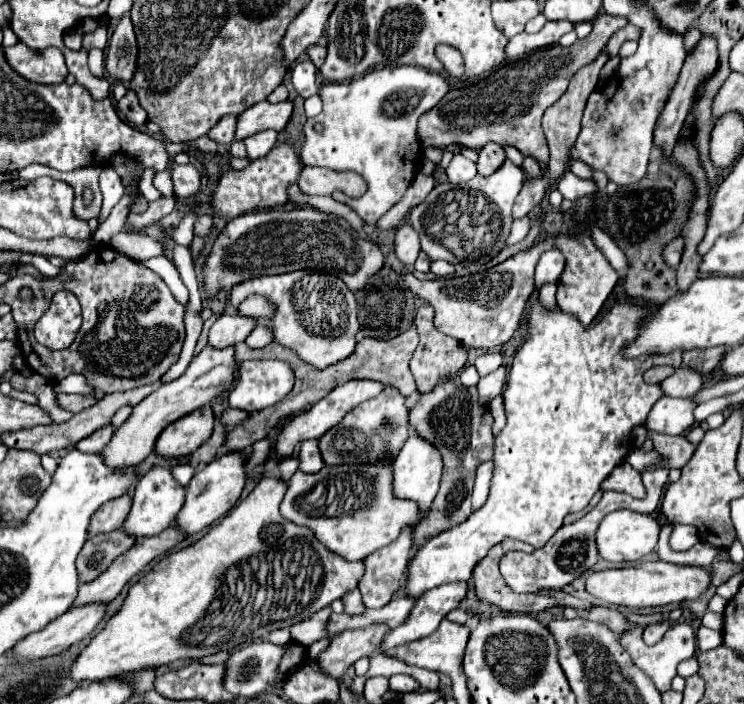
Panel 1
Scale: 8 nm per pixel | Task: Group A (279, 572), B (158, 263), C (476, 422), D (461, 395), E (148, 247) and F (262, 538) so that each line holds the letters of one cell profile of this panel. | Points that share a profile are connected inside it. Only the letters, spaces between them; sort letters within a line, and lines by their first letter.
A F
B
C D
E

